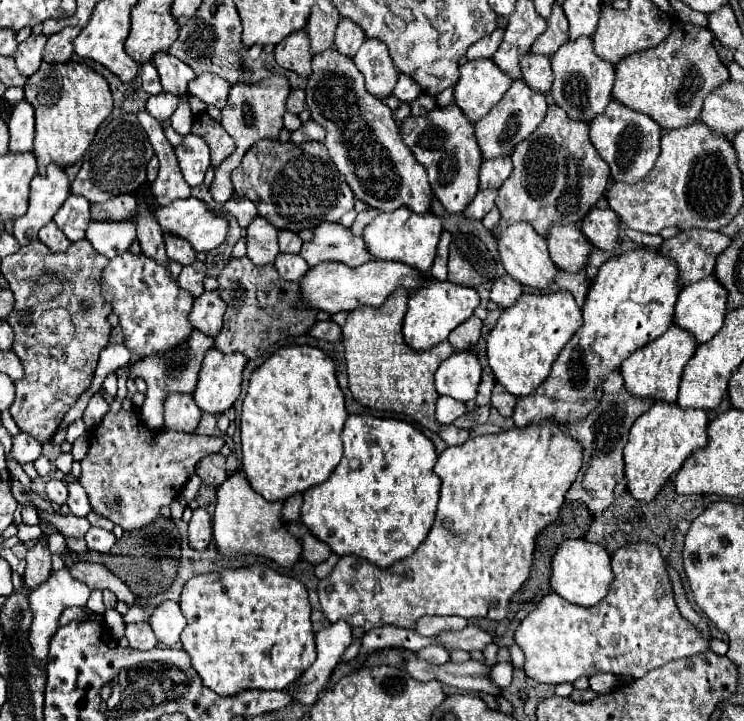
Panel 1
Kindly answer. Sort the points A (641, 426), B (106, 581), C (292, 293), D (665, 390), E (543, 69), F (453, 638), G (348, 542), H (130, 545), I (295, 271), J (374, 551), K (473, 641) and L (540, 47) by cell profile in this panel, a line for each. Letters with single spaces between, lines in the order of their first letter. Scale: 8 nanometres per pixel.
A
B
C
D
E
F K
G J
H
I
L

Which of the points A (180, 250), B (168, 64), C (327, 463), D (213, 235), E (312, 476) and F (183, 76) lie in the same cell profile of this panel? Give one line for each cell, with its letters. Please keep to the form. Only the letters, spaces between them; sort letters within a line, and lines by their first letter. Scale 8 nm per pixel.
A
B F
C E
D

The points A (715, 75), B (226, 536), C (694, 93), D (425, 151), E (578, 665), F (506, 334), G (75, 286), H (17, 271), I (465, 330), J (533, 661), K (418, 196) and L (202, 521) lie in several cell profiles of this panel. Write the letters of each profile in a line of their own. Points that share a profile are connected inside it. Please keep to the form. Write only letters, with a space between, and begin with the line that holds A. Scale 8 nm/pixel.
A C
B
D
E J
F
G H
I
K
L

